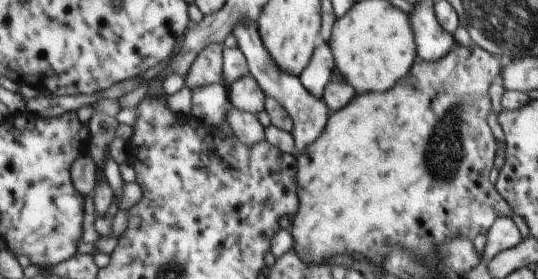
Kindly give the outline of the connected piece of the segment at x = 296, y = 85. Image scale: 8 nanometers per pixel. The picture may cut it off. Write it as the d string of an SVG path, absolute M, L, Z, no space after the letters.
M245 22L238 26L233 34L238 40L239 48L248 58L249 73L254 75L260 87L262 87L267 95L281 102L293 117L295 123L293 136L299 151L298 155L302 154L323 132L324 123L326 123L326 119L328 119L328 106L321 97L317 98L314 94L311 94L303 86L302 80L298 76L293 76L285 72L281 66L278 65L277 61L272 57L270 50L265 46L265 42L259 32L258 24Z

